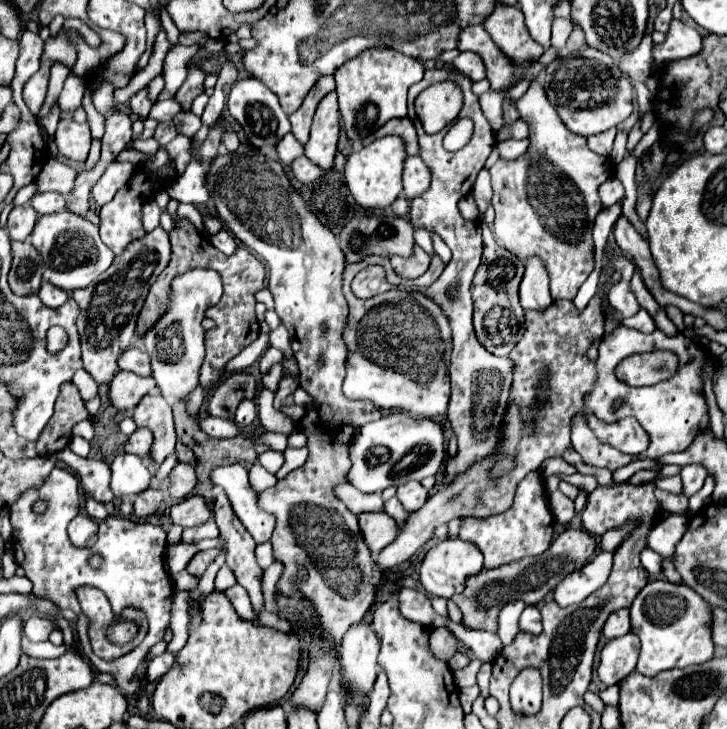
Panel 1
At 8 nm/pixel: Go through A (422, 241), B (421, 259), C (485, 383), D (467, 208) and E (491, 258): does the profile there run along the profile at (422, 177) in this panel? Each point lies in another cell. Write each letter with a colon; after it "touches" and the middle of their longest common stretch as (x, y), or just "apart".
A: apart
B: apart
C: touches (429, 177)
D: apart
E: apart

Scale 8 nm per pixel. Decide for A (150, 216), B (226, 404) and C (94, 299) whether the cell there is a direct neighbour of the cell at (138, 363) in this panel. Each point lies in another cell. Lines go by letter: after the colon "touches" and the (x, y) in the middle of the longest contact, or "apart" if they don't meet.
A: apart
B: apart
C: touches (120, 355)

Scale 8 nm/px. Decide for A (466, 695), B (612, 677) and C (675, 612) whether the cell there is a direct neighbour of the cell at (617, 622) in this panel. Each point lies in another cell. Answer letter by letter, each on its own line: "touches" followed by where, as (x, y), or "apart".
A: apart
B: touches (619, 637)
C: touches (629, 619)

